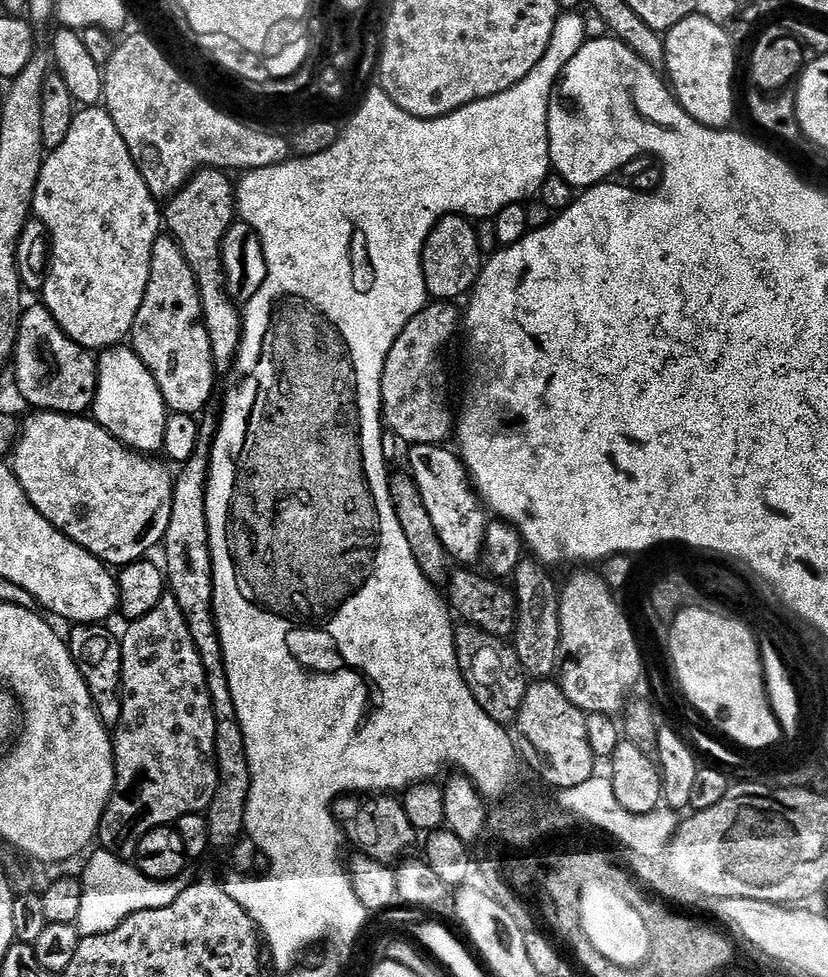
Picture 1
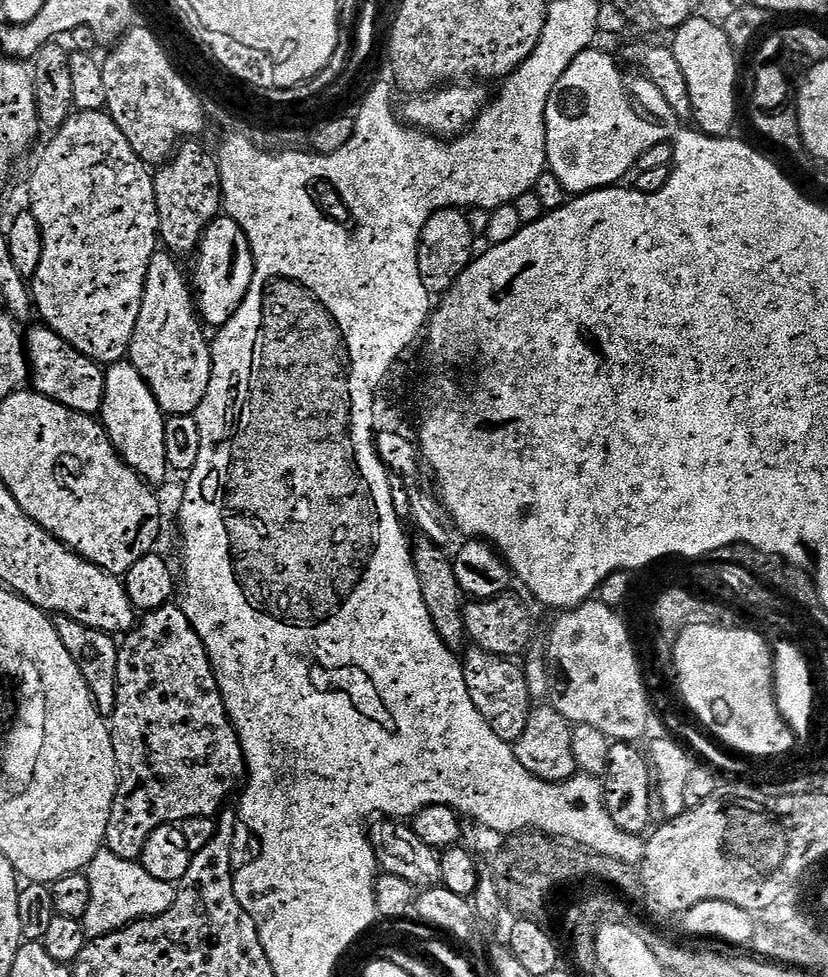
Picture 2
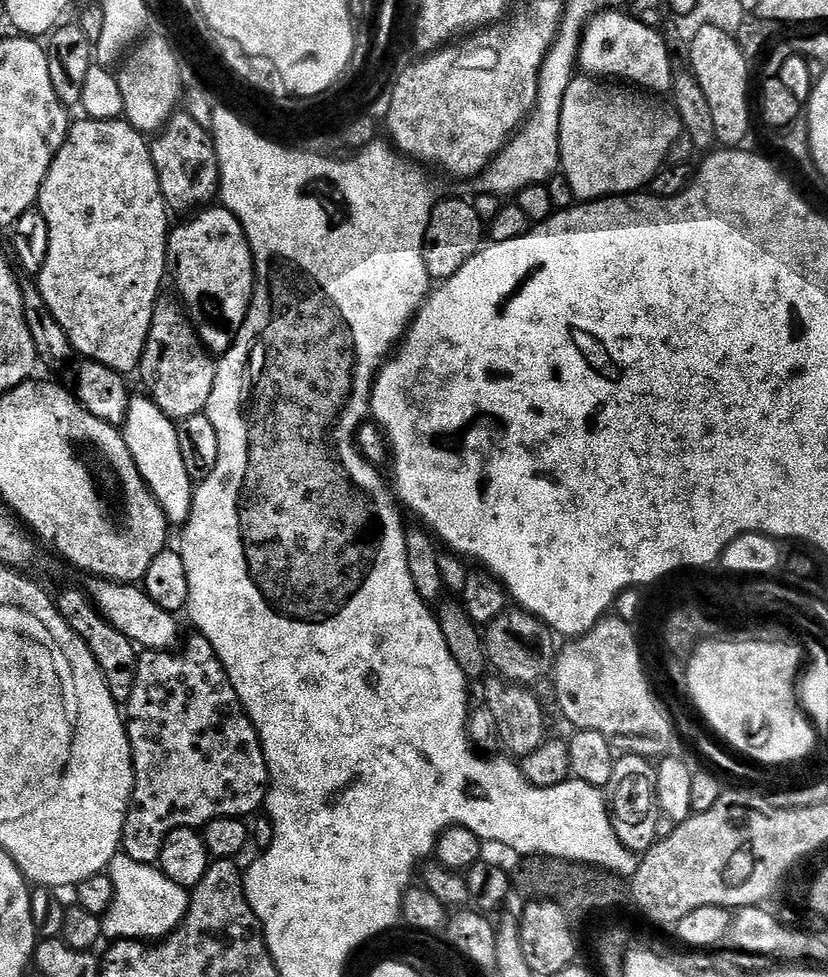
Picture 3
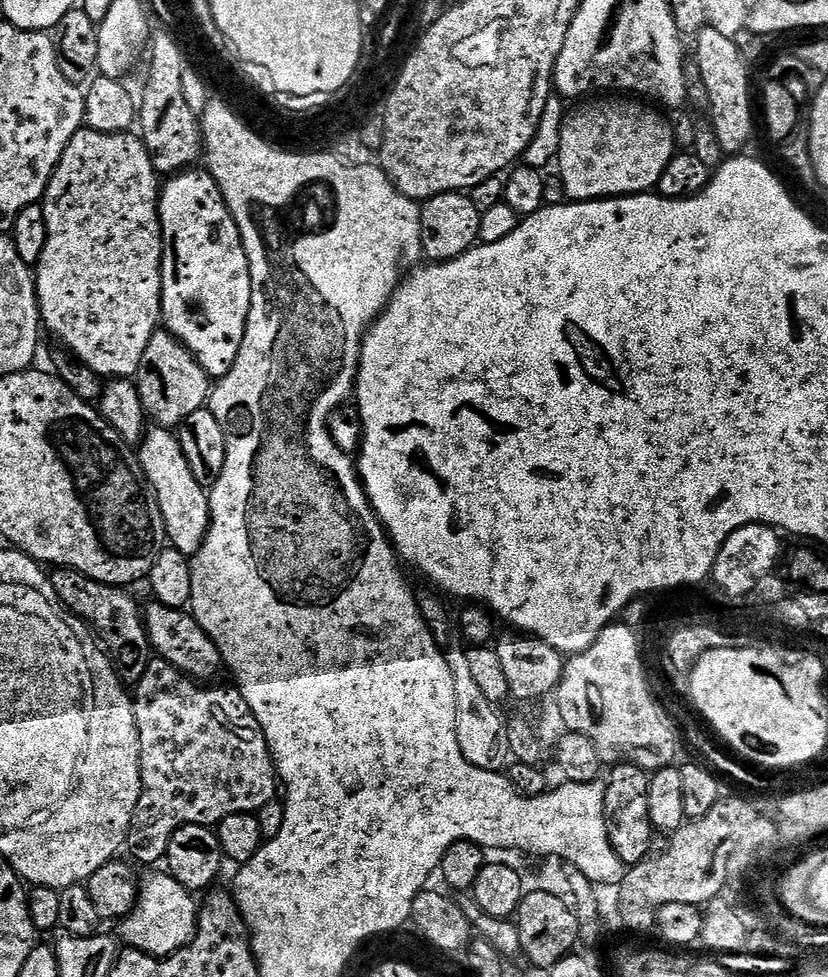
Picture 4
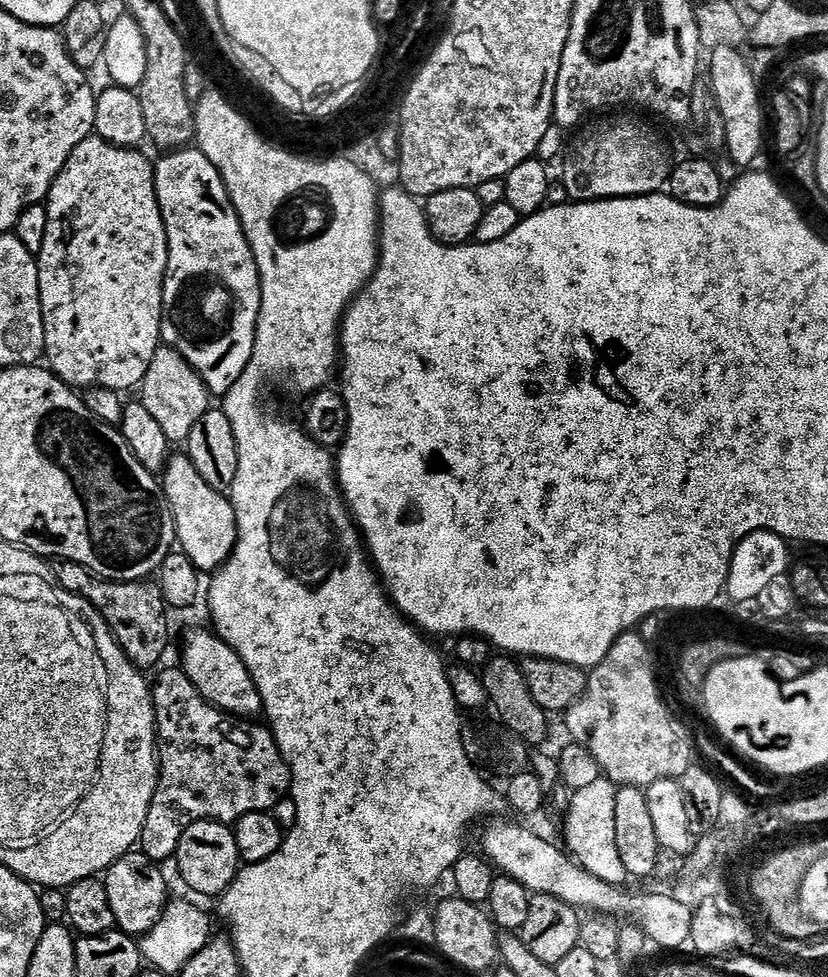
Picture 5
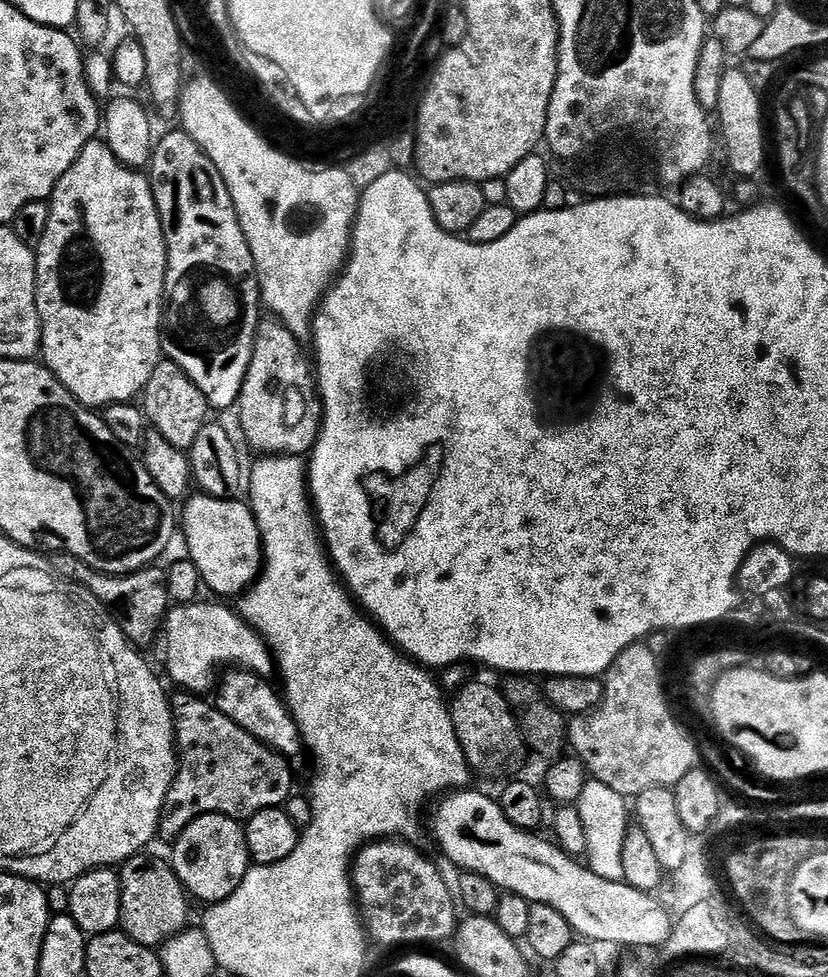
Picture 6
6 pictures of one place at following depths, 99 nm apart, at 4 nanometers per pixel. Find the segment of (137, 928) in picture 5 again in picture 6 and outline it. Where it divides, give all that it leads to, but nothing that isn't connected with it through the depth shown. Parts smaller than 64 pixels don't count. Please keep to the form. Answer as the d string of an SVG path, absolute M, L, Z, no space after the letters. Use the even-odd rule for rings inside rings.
M149 854L131 856L119 869L123 931L138 944L160 946L189 927L189 893L167 859L155 860Z

